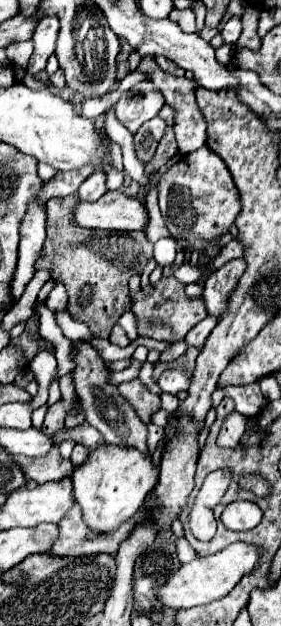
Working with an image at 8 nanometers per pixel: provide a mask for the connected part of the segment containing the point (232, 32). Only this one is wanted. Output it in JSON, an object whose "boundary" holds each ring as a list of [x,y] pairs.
{"boundary":[[[231,17],[227,23],[223,23],[221,35],[223,35],[225,43],[235,43],[239,39],[239,35],[241,35],[241,19],[239,17]]]}

